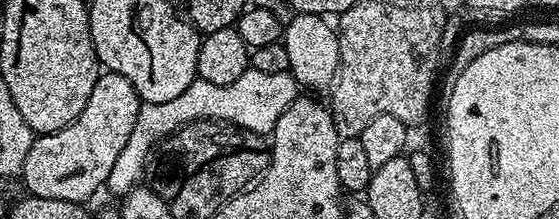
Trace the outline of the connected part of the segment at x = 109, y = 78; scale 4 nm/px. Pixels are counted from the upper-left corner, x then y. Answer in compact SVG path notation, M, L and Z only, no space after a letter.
M102 72L87 98L87 107L79 111L72 123L54 133L40 134L34 140L19 174L29 188L26 190L43 199L88 202L88 197L108 182L115 159L119 159L127 139L131 139L131 131L135 131L135 119L139 119L142 104L141 96L126 77Z

